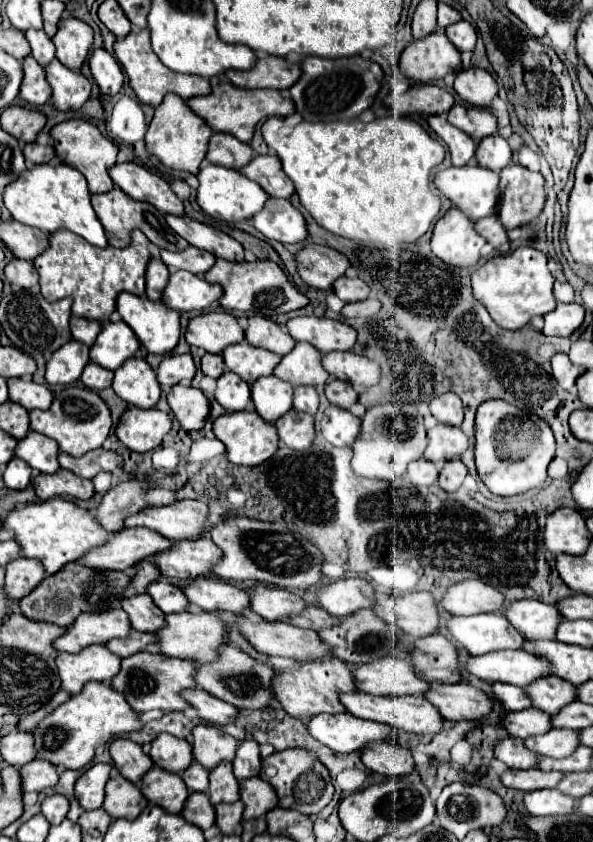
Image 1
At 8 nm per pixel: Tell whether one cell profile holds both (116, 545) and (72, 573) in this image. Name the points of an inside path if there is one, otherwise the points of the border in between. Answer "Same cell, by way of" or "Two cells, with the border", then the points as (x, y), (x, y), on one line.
Two cells, with the border (80, 561), (85, 566), (89, 566), (89, 568), (132, 572)

